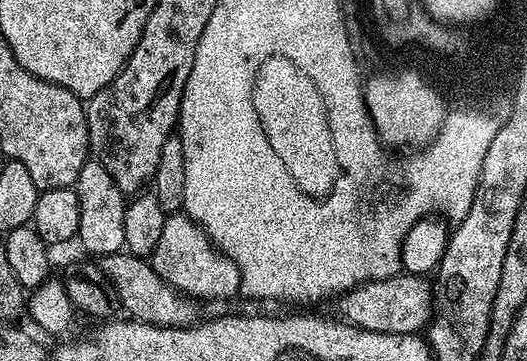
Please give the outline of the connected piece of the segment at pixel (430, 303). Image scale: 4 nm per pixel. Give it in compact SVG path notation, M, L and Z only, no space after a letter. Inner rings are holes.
M401 272L393 278L363 282L339 295L339 317L349 326L387 334L420 334L434 317L434 286L427 277Z

